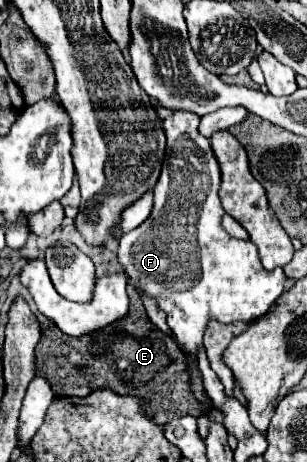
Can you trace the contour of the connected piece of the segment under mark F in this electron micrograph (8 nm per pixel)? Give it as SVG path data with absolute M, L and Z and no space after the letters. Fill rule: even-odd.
M178 110L164 120L162 126L164 126L168 144L166 144L166 158L162 164L162 174L158 178L158 184L154 186L154 210L142 226L138 226L136 230L120 238L118 262L122 264L132 284L138 284L140 290L154 296L158 304L162 306L162 310L166 312L168 326L176 334L178 344L184 348L186 358L188 358L188 370L192 376L192 392L204 404L206 392L204 392L204 386L200 382L200 374L194 362L194 352L202 346L202 334L206 330L208 320L230 324L236 320L250 322L264 316L268 308L276 302L276 298L284 292L286 276L282 268L274 268L272 272L264 270L264 266L260 264L256 246L252 242L230 238L220 226L222 216L224 216L224 208L218 198L220 168L212 152L210 140L198 132L198 124L200 124L200 118L184 110Z

